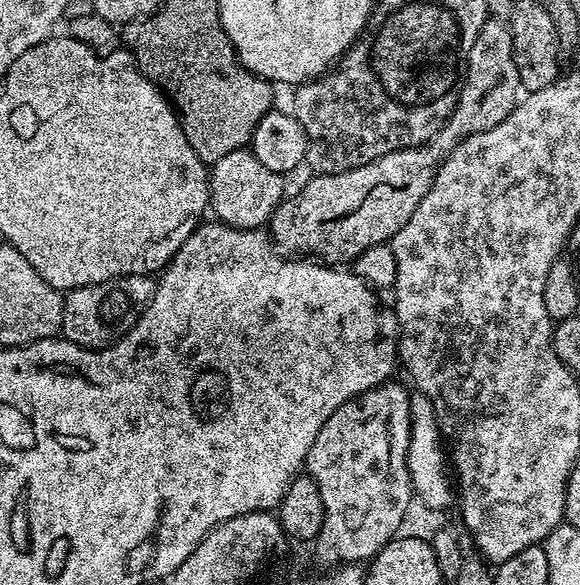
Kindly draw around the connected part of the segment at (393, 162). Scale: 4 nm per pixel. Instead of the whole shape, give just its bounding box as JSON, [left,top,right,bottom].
[270,17,529,265]

